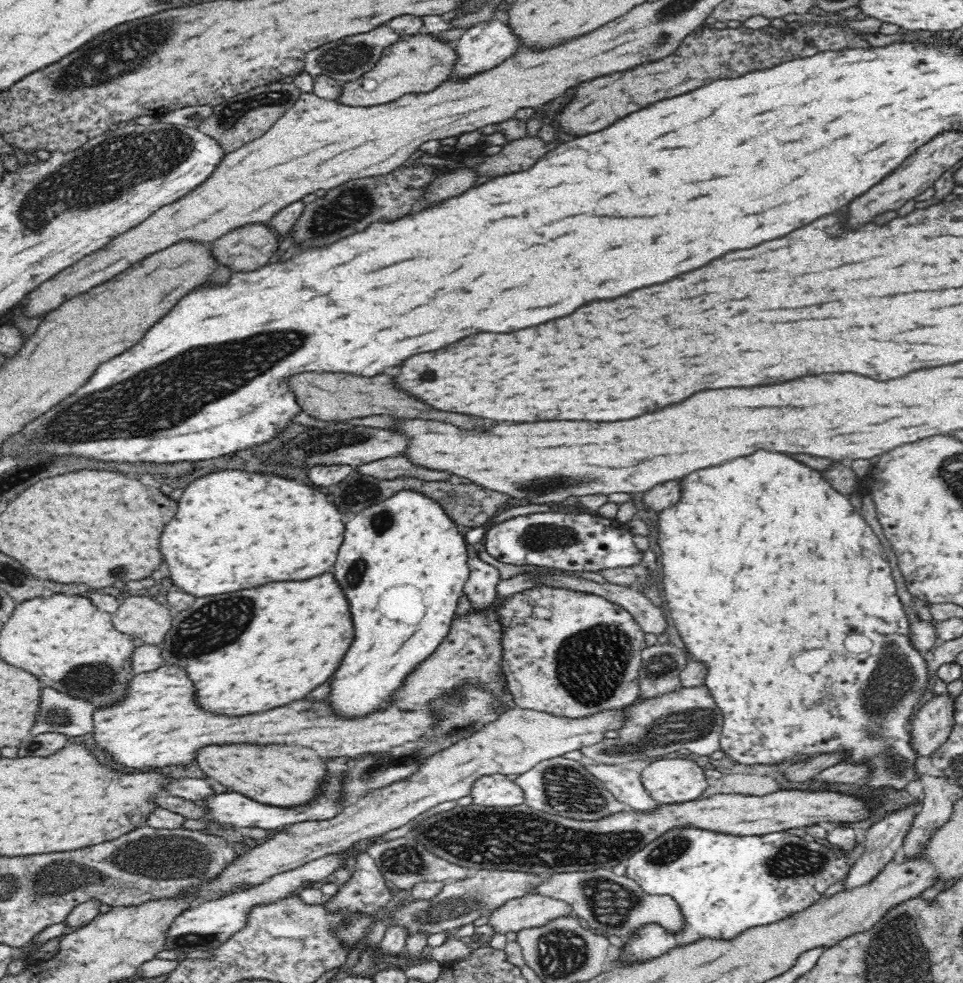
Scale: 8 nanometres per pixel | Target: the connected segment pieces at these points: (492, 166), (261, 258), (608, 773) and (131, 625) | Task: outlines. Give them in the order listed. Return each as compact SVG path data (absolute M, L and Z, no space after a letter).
M526 135L525 137L510 141L503 145L497 154L486 156L482 164L475 166L478 174L488 176L500 176L506 172L522 172L536 164L546 152L548 144L544 144L536 136Z
M269 222L244 224L211 243L212 253L218 264L248 272L268 264L282 236Z
M584 765L592 776L598 777L605 788L620 802L634 810L654 810L656 803L644 789L641 774L618 765Z
M123 596L114 626L133 637L142 638L145 644L160 646L171 629L173 617L170 608L153 597Z

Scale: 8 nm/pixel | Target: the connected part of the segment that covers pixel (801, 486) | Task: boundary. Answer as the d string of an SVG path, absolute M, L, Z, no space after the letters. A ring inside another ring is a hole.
M766 450L686 476L682 482L681 496L672 507L658 513L658 546L662 552L664 594L670 618L684 643L684 650L689 658L708 666L704 685L712 694L718 710L722 710L723 728L719 744L726 758L744 766L777 766L781 763L798 764L800 760L808 762L808 758L814 760L818 754L824 756L832 752L846 752L844 760L850 764L868 762L870 768L866 768L868 774L864 776L868 789L904 791L919 774L916 762L920 755L912 748L910 718L914 716L912 712L930 683L929 668L925 655L913 646L907 608L896 595L884 546L868 522L848 501L847 495L832 488L820 472L796 462L786 453ZM848 636L866 636L874 642L844 642Z

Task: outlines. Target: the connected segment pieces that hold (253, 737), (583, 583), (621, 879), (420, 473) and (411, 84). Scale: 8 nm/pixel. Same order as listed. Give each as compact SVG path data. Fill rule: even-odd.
M499 597L492 604L484 606L484 608L474 608L473 604L468 606L468 610L464 614L457 614L452 620L452 628L450 634L446 636L446 640L442 640L442 644L436 648L436 652L432 652L432 656L428 660L424 660L424 664L418 664L414 668L414 672L410 676L406 676L406 682L402 684L402 688L398 688L392 696L392 702L378 710L372 712L368 716L358 716L358 718L338 718L332 708L328 706L328 702L320 700L320 702L310 702L310 700L294 700L292 704L286 704L282 708L272 708L268 712L260 712L260 714L248 714L248 716L222 716L222 714L212 714L206 712L204 708L198 706L196 702L196 688L190 680L188 673L180 668L177 664L165 664L156 670L143 672L133 676L134 680L129 682L127 695L118 704L105 706L96 709L94 716L94 738L96 744L100 748L104 748L114 762L126 766L126 768L164 768L164 766L187 765L195 763L197 752L209 745L222 744L241 744L241 743L257 743L257 744L300 744L306 748L316 750L316 754L320 758L336 758L336 756L358 756L364 752L388 752L394 746L400 746L404 742L414 742L420 738L428 738L432 734L434 724L426 722L426 714L430 716L430 702L444 696L444 694L452 694L454 690L457 693L461 688L468 684L478 685L484 691L490 691L494 695L493 710L498 716L508 710L511 705L509 702L506 689L504 689L504 674L501 670L501 662L503 661L502 635L503 626L499 620L498 609L504 597Z
M543 574L543 580L549 586L598 594L610 602L620 604L635 618L644 634L658 637L666 632L666 617L660 606L652 603L636 588L614 583L599 584L592 580L566 575Z
M598 868L592 871L562 872L542 876L542 882L530 886L528 892L566 901L572 907L572 914L596 934L605 937L610 934L626 937L642 924L656 922L676 932L682 928L682 911L668 895L644 895L638 884L626 875L617 876L612 870Z
M402 455L394 456L394 458L386 457L382 460L375 460L368 464L363 464L357 467L357 471L360 474L367 474L368 476L374 476L374 478L381 478L382 480L390 480L390 478L396 478L396 476L413 476L426 482L458 482L454 474L446 471L428 470L428 468L424 468L423 466L416 466L406 456Z
M416 32L410 35L402 35L395 44L382 50L380 60L374 64L374 68L370 68L368 72L364 72L360 78L354 80L346 80L340 84L340 96L336 98L336 103L345 104L353 107L373 107L380 104L386 104L404 96L410 92L430 92L442 84L446 78L453 74L453 68L458 60L456 52L456 42L444 41L436 33L420 33Z

